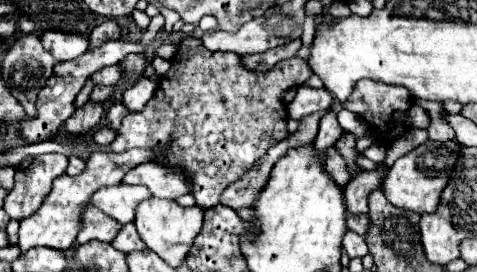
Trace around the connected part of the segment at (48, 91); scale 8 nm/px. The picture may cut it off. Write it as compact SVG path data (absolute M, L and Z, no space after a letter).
M78 58L76 60L68 60L68 62L58 62L52 76L48 78L48 84L40 90L38 100L36 100L36 110L38 110L38 118L34 120L24 120L20 122L20 132L24 138L28 138L30 142L40 142L46 140L54 134L58 134L58 128L62 122L66 122L72 114L74 114L74 100L68 100L68 96L74 96L80 92L80 88L84 86L84 82L88 80L88 76L84 78L82 68L78 66Z

